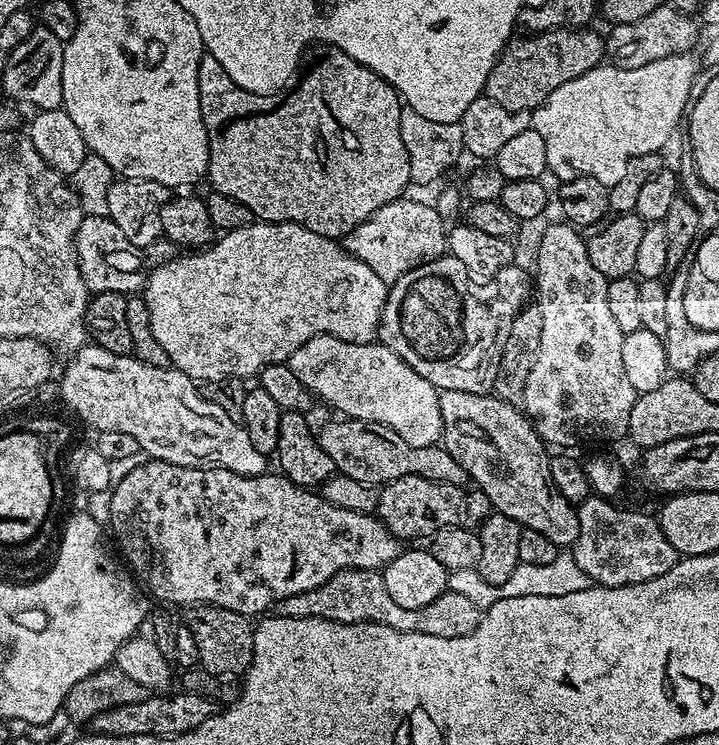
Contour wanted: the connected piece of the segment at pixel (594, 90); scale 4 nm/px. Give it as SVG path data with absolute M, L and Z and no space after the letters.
M685 54L658 58L658 62L633 68L599 66L554 90L544 104L531 111L531 127L536 128L546 142L548 172L556 175L560 182L573 180L575 176L589 176L611 186L624 177L633 156L660 152L663 144L671 138L676 123L685 119L686 109L693 99L692 83L696 80L694 57Z

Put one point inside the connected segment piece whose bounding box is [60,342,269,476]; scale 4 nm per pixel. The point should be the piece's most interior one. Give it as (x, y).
(162, 408)

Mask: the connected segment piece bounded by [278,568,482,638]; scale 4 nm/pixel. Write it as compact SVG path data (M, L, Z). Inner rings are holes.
M371 568L342 570L313 592L303 592L280 601L278 612L290 618L322 618L343 624L385 624L403 632L434 634L434 638L462 638L476 629L482 615L482 609L470 602L470 599L452 591L434 598L430 606L406 610L398 606L394 598L390 598L383 575Z

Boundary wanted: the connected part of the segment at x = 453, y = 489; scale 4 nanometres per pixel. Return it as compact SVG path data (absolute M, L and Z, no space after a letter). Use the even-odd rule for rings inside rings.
M407 476L391 480L379 489L376 502L378 519L385 524L401 542L416 542L419 536L431 538L438 530L461 523L464 515L466 492L461 485L434 482L421 476Z

